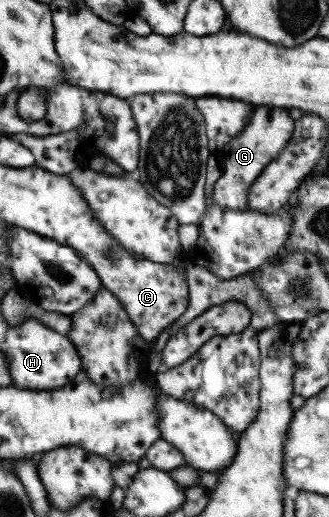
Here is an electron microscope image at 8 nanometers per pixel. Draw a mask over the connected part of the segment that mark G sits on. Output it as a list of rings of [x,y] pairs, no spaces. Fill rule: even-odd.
[[[255,106],[249,121],[236,136],[220,150],[215,152],[219,160],[220,176],[212,187],[212,199],[217,205],[225,209],[245,210],[249,186],[256,181],[256,177],[263,168],[277,157],[282,147],[289,141],[293,131],[293,120],[288,116],[288,110],[273,106]]]

